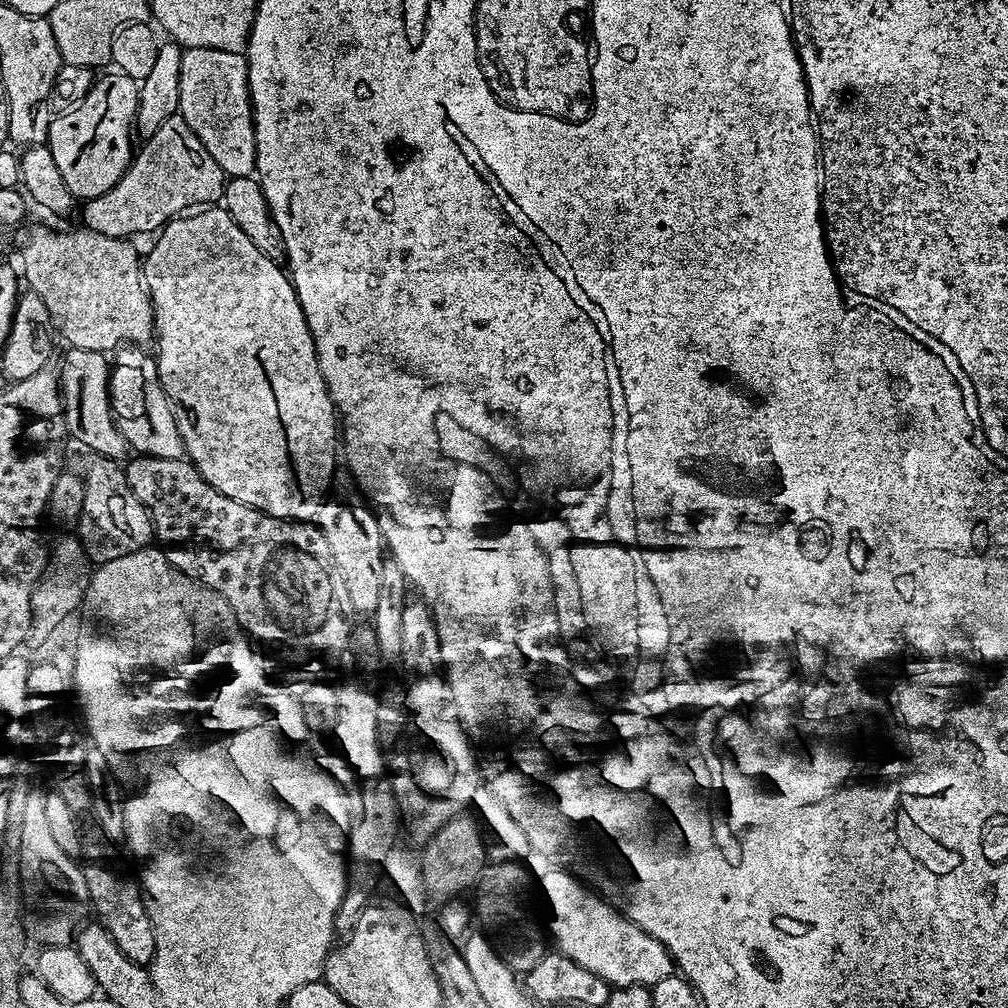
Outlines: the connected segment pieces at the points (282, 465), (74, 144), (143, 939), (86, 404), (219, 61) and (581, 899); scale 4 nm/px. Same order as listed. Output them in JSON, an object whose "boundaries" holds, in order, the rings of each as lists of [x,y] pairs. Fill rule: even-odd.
{"boundaries":[[[[223,206],[208,208],[205,212],[195,212],[169,220],[155,237],[156,245],[149,250],[148,256],[146,252],[142,260],[144,287],[152,303],[156,335],[154,340],[156,379],[163,386],[169,401],[182,413],[177,415],[176,425],[182,434],[187,459],[199,470],[202,478],[206,478],[206,482],[214,486],[214,490],[226,494],[226,498],[234,498],[234,502],[242,502],[274,518],[315,521],[337,471],[335,468],[336,456],[338,460],[338,413],[328,393],[328,383],[324,381],[320,359],[316,353],[316,343],[308,329],[304,311],[296,297],[289,273],[281,265],[280,269],[273,257],[258,250],[258,246],[254,246],[254,242],[250,242],[250,238],[242,234],[238,222],[234,222],[234,218]]],[[[127,78],[112,80],[109,84],[97,83],[69,110],[65,116],[60,116],[51,121],[48,126],[46,145],[54,158],[54,166],[65,182],[65,188],[77,201],[87,202],[106,194],[106,190],[113,188],[124,176],[134,155],[134,121],[136,118],[136,101],[138,88],[133,81]]],[[[89,827],[82,836],[82,867],[86,878],[86,890],[95,919],[118,942],[118,950],[135,964],[151,965],[156,956],[156,935],[150,922],[150,914],[144,905],[144,893],[139,879],[128,873],[126,865],[120,861],[117,841],[106,838],[99,828]]],[[[73,347],[67,351],[64,365],[58,368],[58,379],[61,397],[76,396],[80,392],[80,421],[76,424],[76,436],[89,448],[89,453],[120,458],[126,452],[126,445],[112,416],[112,402],[108,394],[109,361],[104,361],[105,357],[98,352],[86,354],[82,349]]],[[[184,48],[178,114],[200,139],[200,147],[218,162],[225,177],[255,173],[256,127],[252,121],[252,92],[248,89],[248,58],[244,52]]],[[[552,868],[540,876],[540,892],[544,895],[545,906],[548,907],[546,932],[550,940],[552,935],[552,940],[556,943],[553,944],[555,951],[578,962],[578,966],[590,970],[590,974],[598,974],[598,978],[602,978],[612,988],[625,988],[638,984],[651,986],[662,982],[662,978],[673,975],[672,954],[666,950],[666,946],[662,946],[662,942],[658,942],[658,938],[646,934],[642,926],[630,922],[630,918],[626,918],[623,912],[605,899],[599,891],[593,890],[571,871],[568,872],[563,872],[560,868]]]]}

